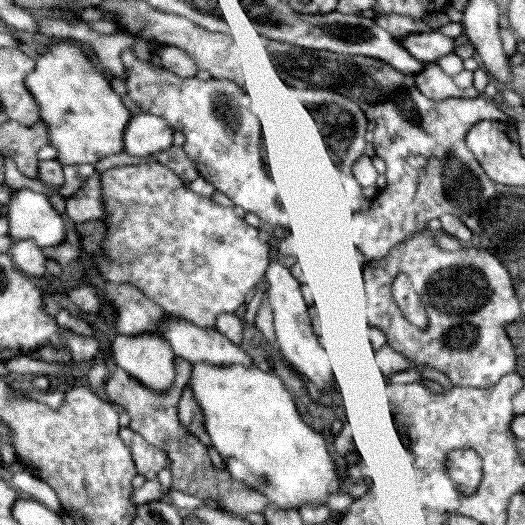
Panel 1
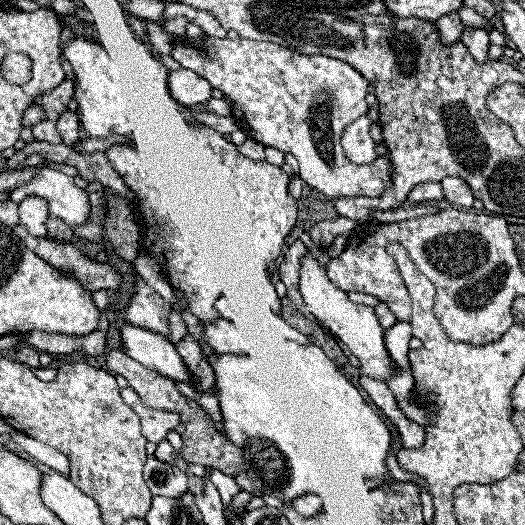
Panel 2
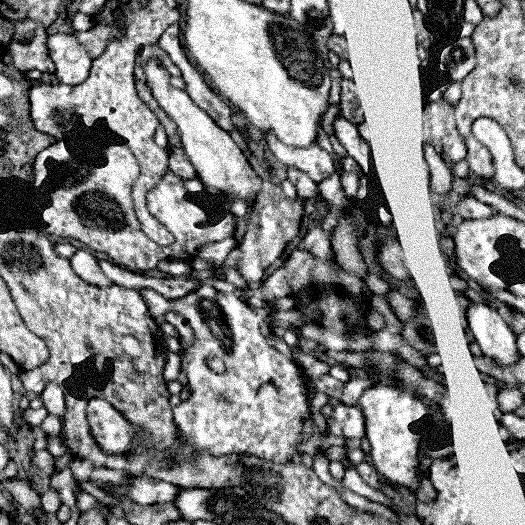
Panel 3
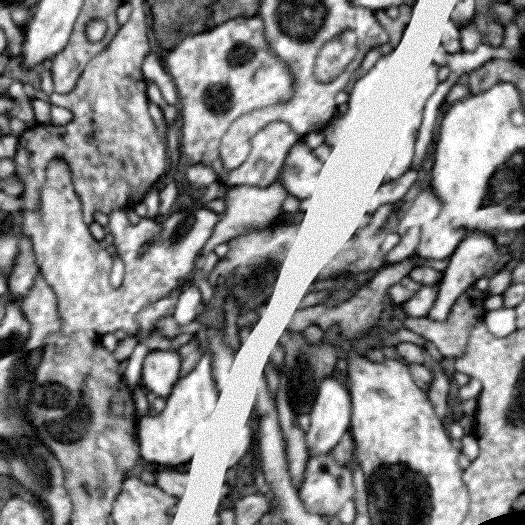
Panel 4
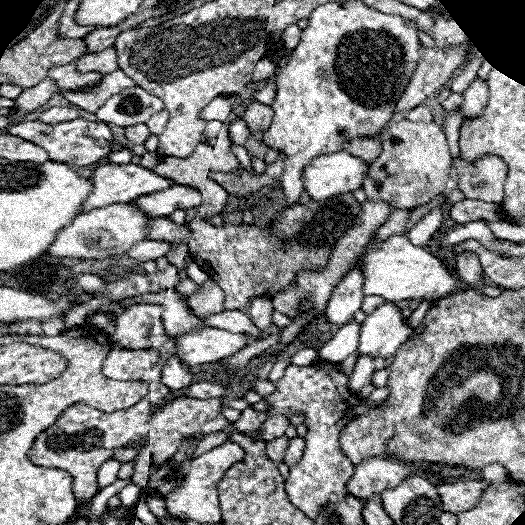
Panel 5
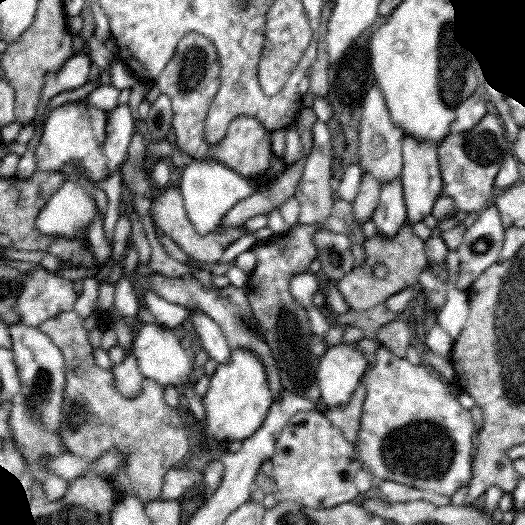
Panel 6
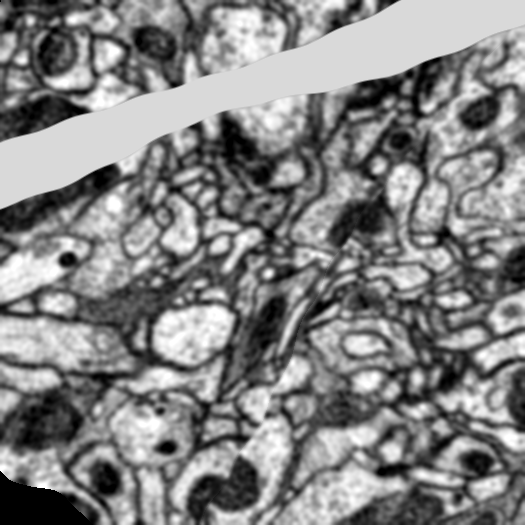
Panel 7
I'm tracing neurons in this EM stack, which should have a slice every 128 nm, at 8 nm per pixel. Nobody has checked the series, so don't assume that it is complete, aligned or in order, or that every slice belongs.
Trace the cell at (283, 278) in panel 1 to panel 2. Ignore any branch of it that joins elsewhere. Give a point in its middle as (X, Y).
(353, 324)

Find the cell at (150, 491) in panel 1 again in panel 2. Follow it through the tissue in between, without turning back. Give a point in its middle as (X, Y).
(165, 452)

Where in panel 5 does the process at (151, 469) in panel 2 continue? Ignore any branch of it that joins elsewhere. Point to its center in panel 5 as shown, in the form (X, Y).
(129, 106)

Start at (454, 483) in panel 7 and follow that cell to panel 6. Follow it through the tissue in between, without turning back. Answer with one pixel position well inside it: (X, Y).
(514, 237)

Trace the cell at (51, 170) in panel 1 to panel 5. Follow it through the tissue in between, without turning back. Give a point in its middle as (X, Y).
(469, 269)

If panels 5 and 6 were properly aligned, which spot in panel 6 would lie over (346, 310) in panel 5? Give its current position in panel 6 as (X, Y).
(212, 349)

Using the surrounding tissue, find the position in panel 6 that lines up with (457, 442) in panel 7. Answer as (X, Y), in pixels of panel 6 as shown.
(482, 231)

